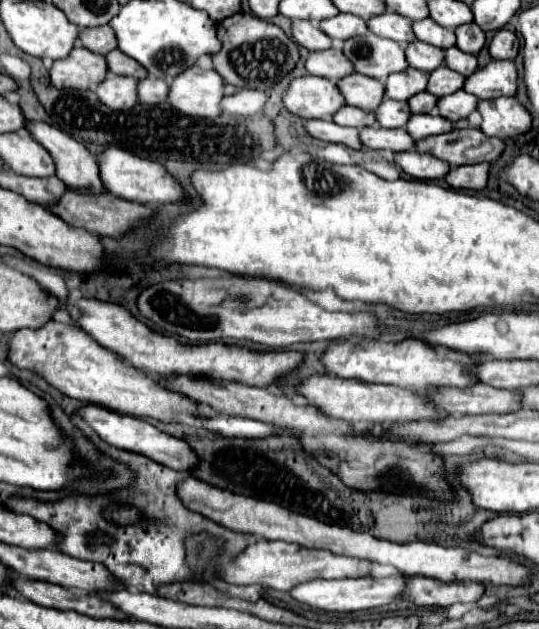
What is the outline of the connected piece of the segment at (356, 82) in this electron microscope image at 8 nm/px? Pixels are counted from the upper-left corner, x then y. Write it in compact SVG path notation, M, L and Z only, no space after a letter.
M356 72L338 80L336 86L348 106L356 106L368 112L372 112L372 108L376 108L376 104L380 104L380 100L384 98L382 82L372 80L368 76L360 76Z

